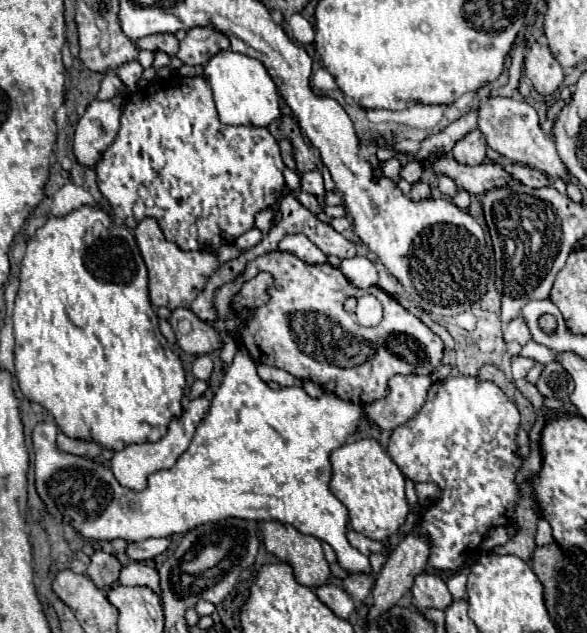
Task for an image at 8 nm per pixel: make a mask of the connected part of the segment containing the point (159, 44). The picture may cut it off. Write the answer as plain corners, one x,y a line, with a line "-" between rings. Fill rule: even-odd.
159,33
159,35
149,35
149,37
141,37
135,41
135,47
139,49
147,49
147,51
153,51
153,49
161,49
165,51
167,55
175,55
179,51
179,41
175,39
175,35
167,35
167,33

